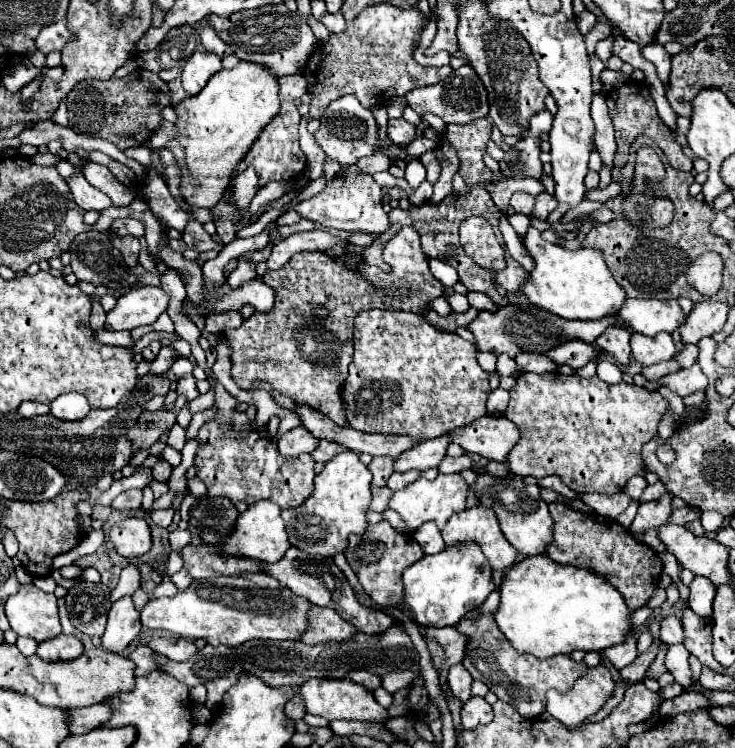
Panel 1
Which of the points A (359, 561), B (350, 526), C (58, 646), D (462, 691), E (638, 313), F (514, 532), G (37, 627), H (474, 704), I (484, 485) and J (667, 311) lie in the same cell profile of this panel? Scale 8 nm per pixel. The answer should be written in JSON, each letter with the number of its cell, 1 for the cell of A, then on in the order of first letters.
{"A":1,"B":2,"C":3,"D":4,"E":5,"F":6,"G":7,"H":8,"I":6,"J":5}

